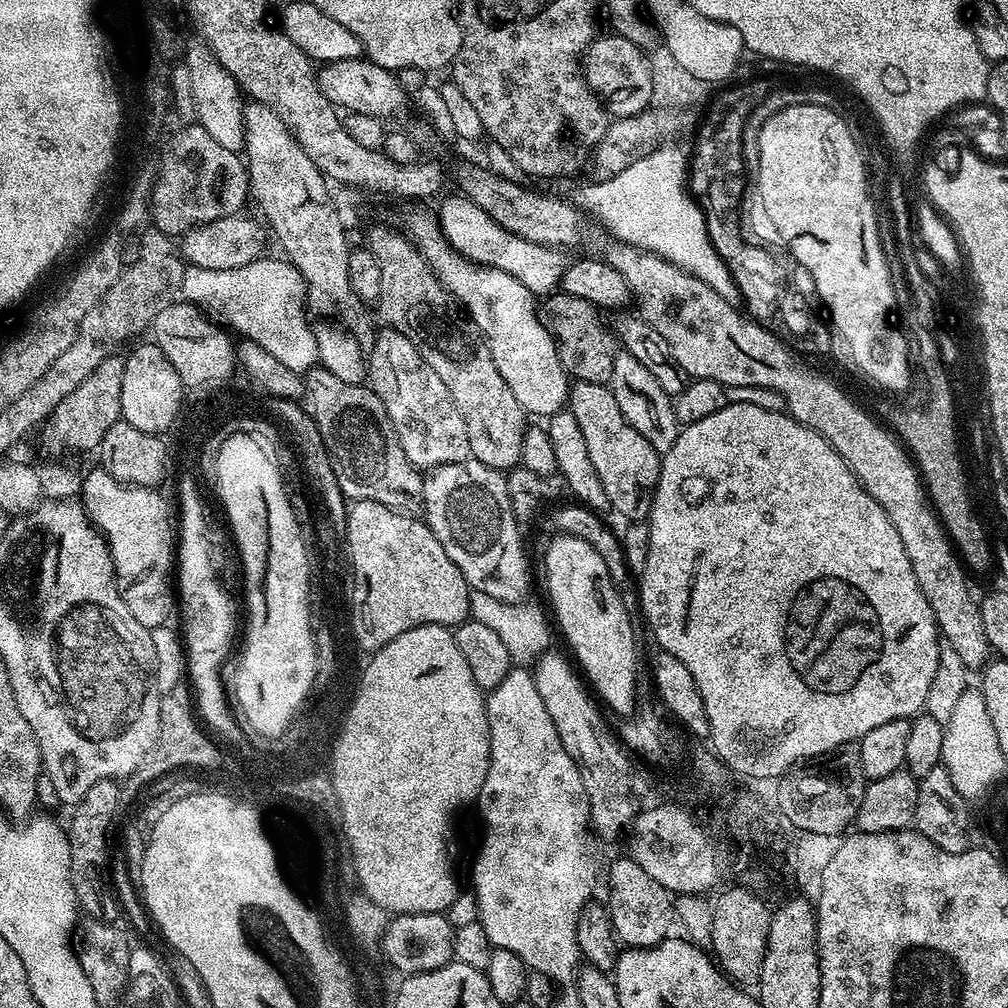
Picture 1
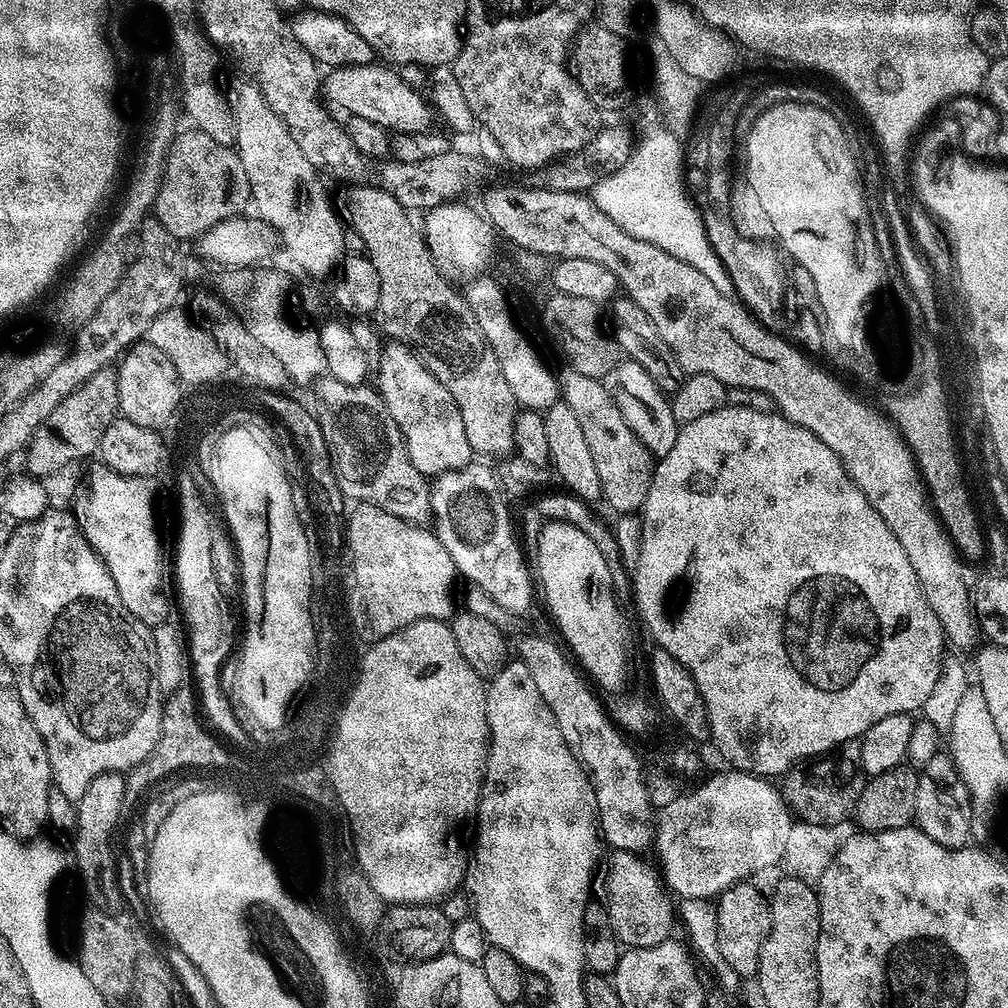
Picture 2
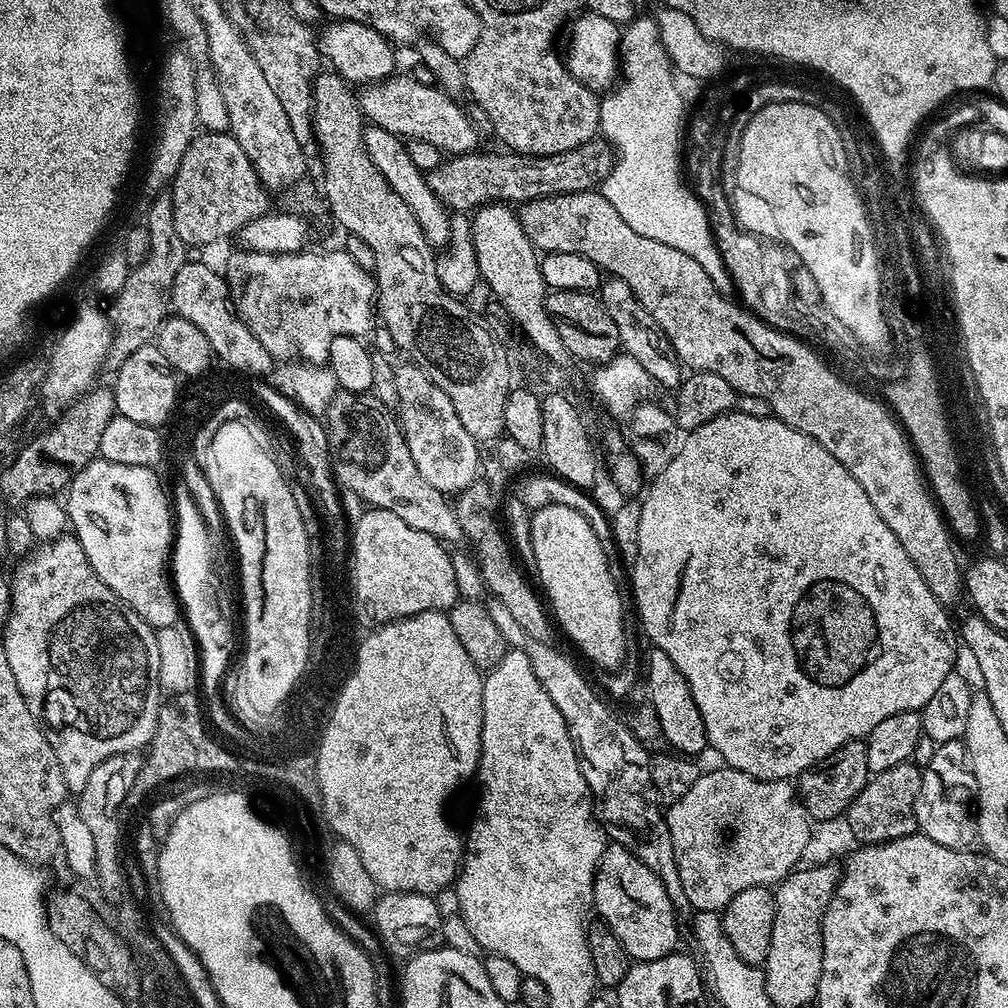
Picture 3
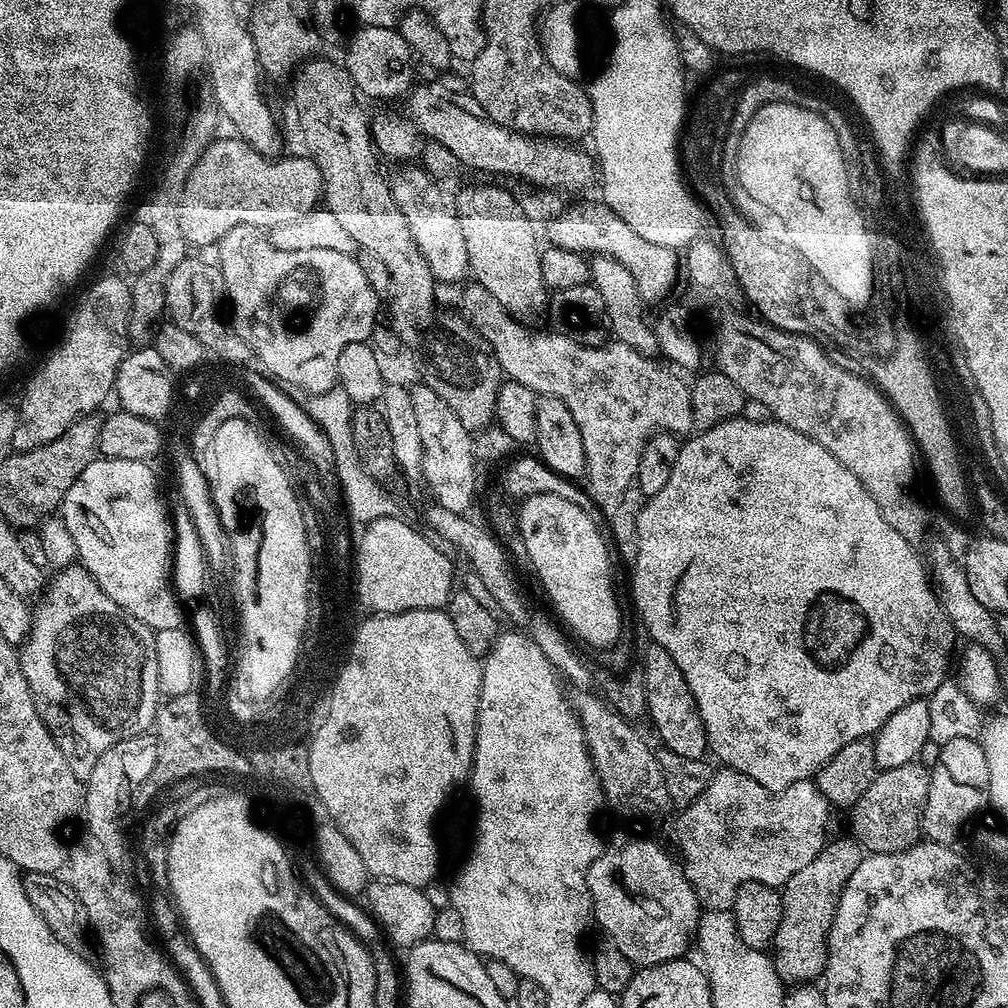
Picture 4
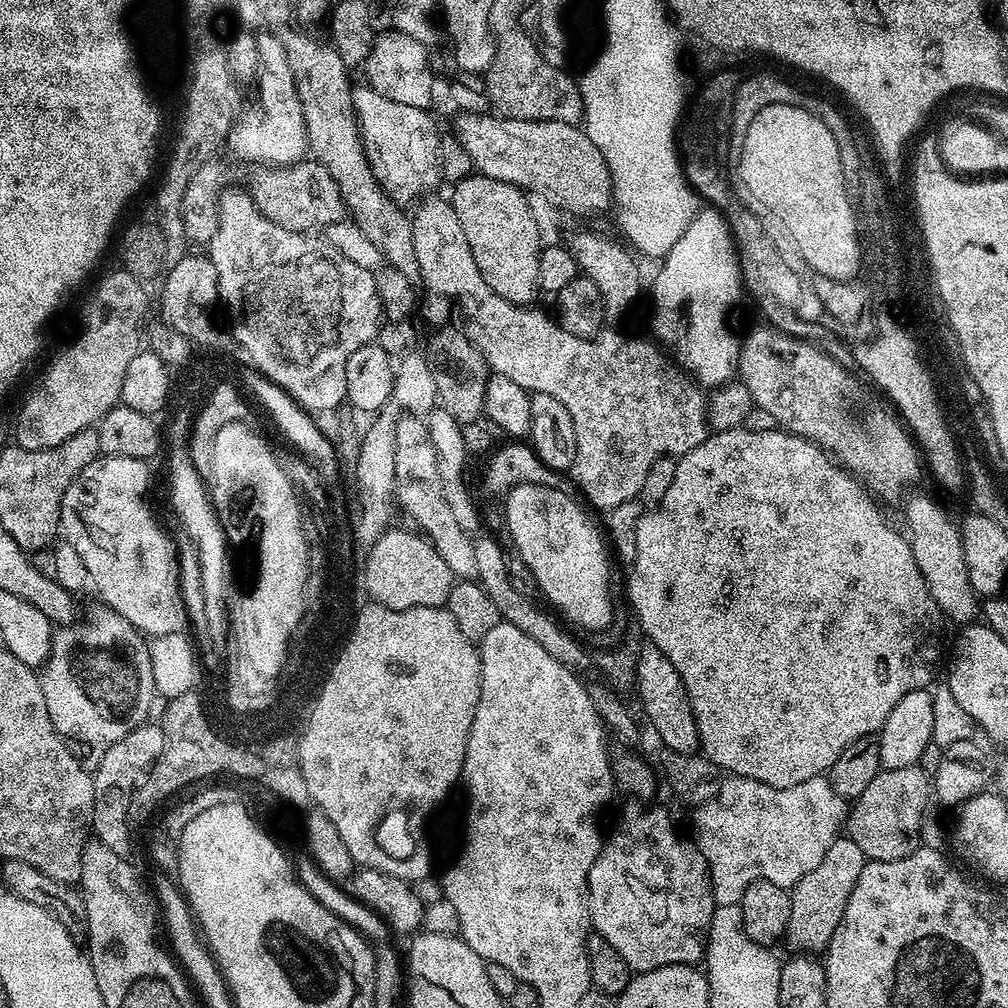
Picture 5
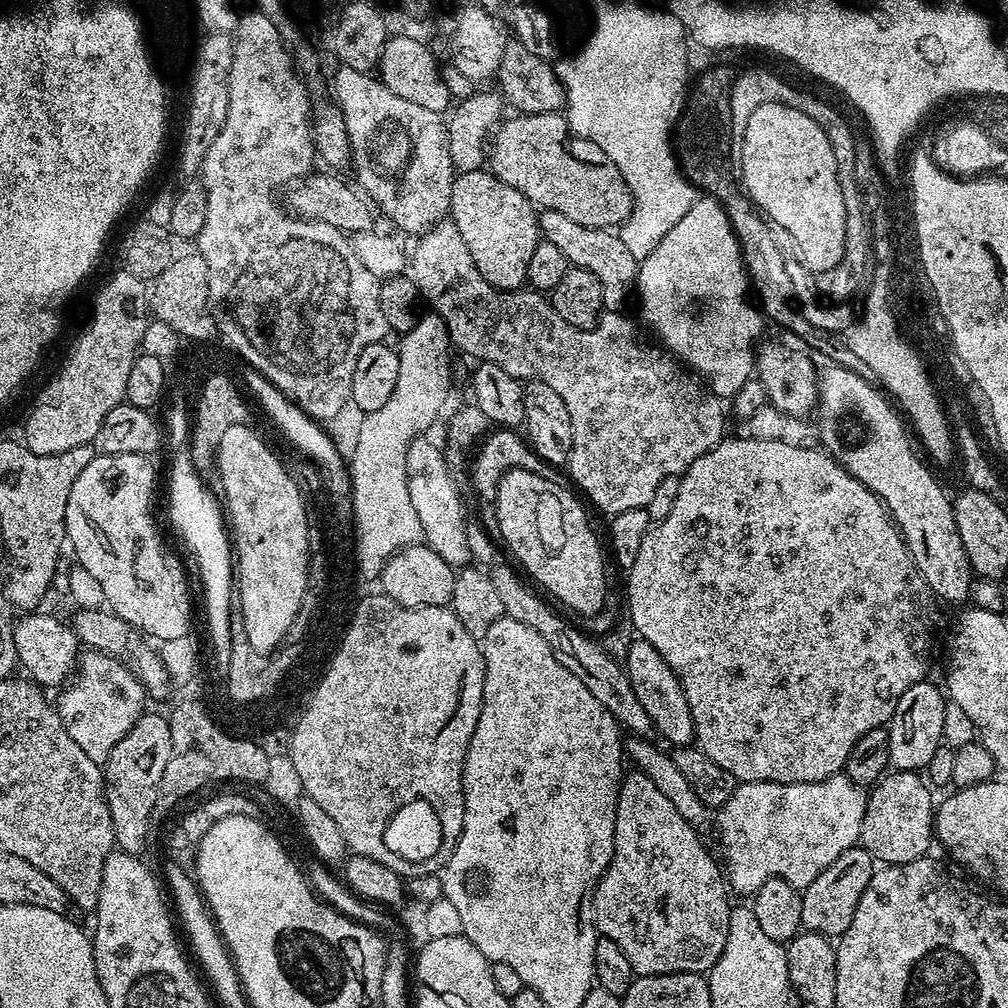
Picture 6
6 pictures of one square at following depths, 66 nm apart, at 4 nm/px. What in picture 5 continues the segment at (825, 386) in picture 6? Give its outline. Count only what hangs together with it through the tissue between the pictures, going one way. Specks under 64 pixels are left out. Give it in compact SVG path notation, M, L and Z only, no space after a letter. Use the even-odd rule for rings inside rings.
M912 496L908 500L908 532L914 562L918 562L918 570L934 602L938 602L941 613L947 619L949 616L956 626L971 625L981 611L982 600L976 595L974 586L970 586L970 574L966 570L964 539L960 536L957 521L955 524L944 513L943 506L935 504L930 497Z

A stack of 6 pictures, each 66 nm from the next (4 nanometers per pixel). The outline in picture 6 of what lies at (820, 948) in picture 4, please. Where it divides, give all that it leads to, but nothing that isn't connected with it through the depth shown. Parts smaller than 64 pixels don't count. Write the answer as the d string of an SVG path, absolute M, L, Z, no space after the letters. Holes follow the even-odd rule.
M861 846L848 848L810 886L802 890L800 901L802 902L801 925L807 931L817 932L819 936L838 938L850 926L850 921L854 919L854 910L858 910L858 898L870 886L870 878L874 871L874 861L866 849Z

